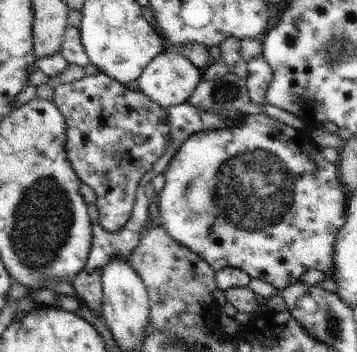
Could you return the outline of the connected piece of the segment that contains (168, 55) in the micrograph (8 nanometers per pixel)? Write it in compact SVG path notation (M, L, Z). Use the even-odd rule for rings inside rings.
M166 49L137 78L140 90L163 109L186 103L202 81L203 70L180 51Z

